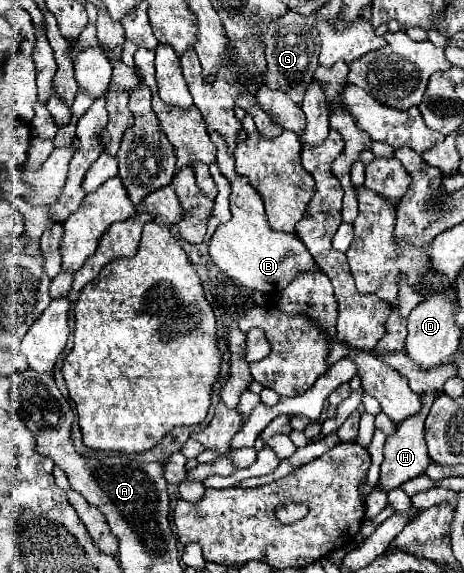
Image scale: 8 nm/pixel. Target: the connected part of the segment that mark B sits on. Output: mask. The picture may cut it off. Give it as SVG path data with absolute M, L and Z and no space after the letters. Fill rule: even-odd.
M211 134L211 142L217 146L217 164L221 174L231 182L231 220L221 224L209 242L209 254L213 262L221 268L221 272L229 274L235 282L251 288L263 290L267 294L275 290L283 290L295 274L301 270L315 270L315 262L305 248L305 244L297 238L297 234L283 234L271 230L267 224L267 214L263 210L263 200L247 182L247 178L235 172L235 158L227 154L227 146L223 146L223 138L219 134Z

